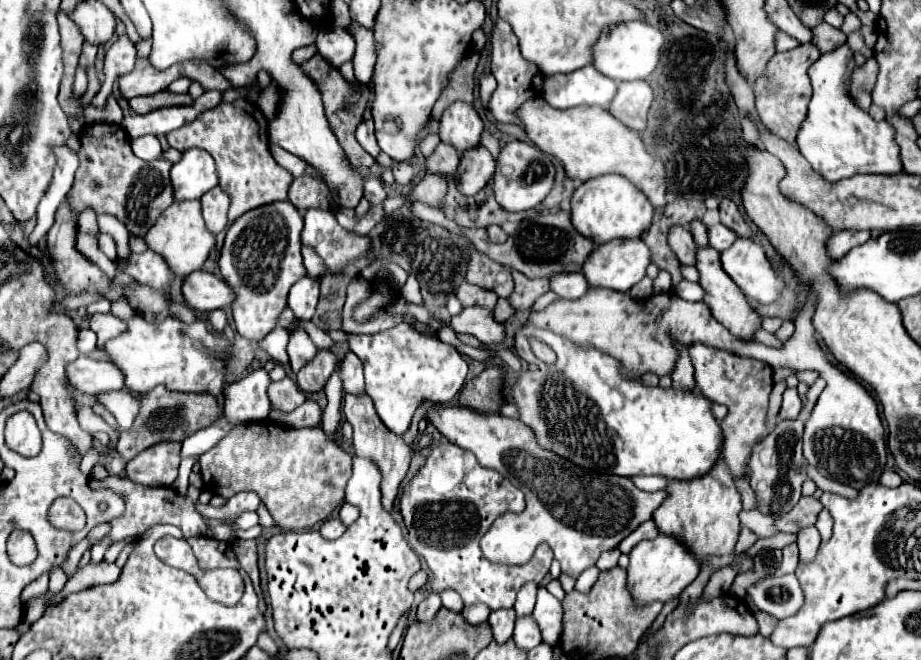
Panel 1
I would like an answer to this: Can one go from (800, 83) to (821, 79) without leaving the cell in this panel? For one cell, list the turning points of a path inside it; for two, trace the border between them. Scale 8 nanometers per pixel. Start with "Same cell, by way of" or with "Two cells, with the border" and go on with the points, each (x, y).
Two cells, with the border (795, 143), (799, 125), (802, 125), (803, 117), (806, 117), (812, 95), (808, 70), (820, 58), (821, 53)

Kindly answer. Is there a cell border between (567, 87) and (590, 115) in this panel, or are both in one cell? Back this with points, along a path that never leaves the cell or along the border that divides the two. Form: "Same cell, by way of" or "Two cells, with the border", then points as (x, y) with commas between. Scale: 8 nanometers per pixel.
Two cells, with the border (542, 96), (550, 106), (560, 110), (583, 105), (601, 106), (608, 109)

